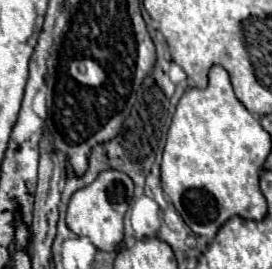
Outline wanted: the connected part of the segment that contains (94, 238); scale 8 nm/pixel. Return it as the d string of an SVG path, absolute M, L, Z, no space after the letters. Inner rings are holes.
M103 170L89 186L77 190L67 206L67 226L77 236L85 236L95 248L111 252L123 240L123 216L133 198L133 180L117 170Z

